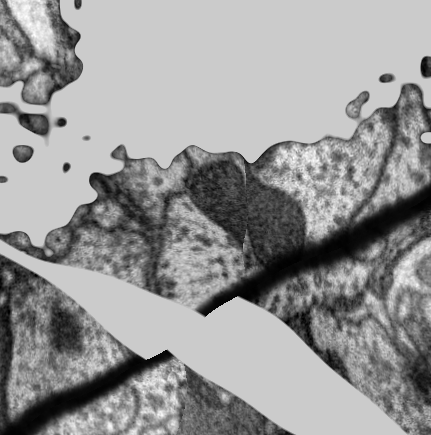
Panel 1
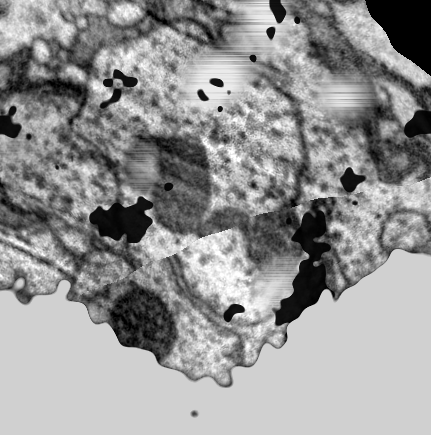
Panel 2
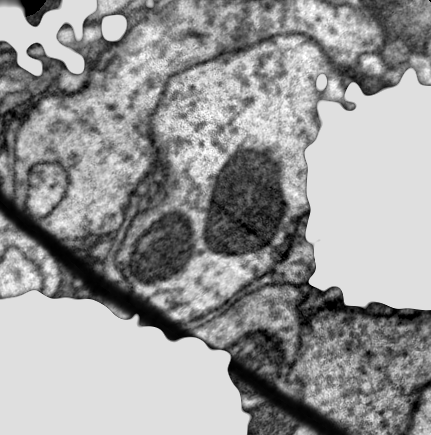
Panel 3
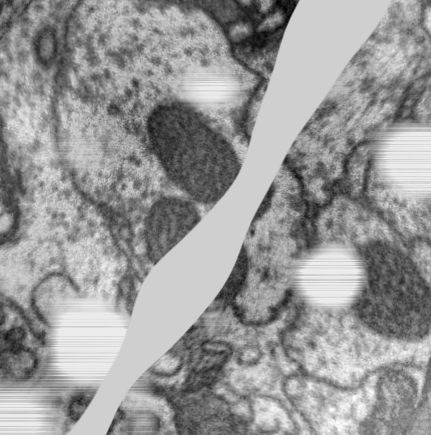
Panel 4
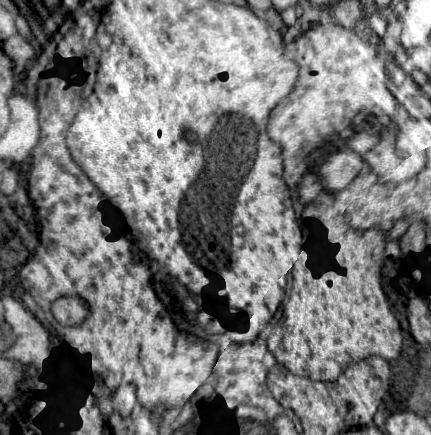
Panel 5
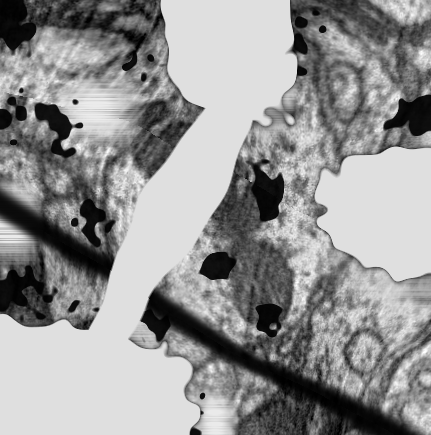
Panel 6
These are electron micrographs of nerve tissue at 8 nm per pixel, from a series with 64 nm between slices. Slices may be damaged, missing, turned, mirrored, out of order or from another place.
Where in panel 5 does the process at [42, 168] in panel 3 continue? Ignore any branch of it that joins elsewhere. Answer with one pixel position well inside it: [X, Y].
[69, 311]

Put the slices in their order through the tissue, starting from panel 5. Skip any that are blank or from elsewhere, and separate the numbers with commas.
5, 1, 6, 2, 4, 3

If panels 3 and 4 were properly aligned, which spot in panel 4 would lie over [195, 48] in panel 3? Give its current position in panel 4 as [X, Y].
[40, 96]

